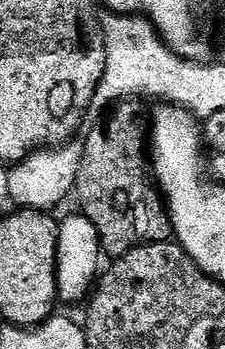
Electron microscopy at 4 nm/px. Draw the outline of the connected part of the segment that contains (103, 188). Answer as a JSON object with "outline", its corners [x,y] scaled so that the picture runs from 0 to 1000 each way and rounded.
{"outline":[[[556,287],[511,295],[458,318],[462,327],[391,372],[391,387],[364,395],[373,433],[347,470],[347,516],[329,567],[356,576],[351,610],[400,630],[427,656],[427,682],[444,713],[484,742],[542,736],[618,705],[760,693],[764,633],[747,616],[733,570],[662,507],[667,464],[649,450],[649,327],[622,318],[627,295],[604,287]]]}

